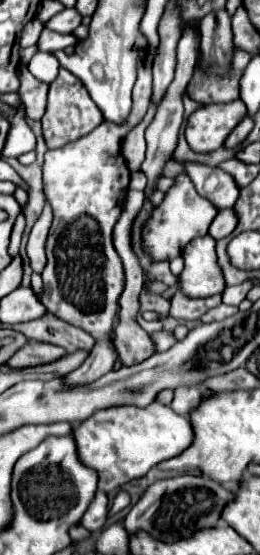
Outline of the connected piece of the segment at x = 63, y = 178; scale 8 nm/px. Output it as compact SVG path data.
M139 62L137 68L137 82L133 88L133 108L125 124L115 124L109 120L103 120L95 130L79 138L77 142L69 142L63 148L57 150L47 150L45 152L45 166L43 166L43 186L45 186L45 196L47 202L53 208L53 226L47 238L47 266L43 270L43 294L41 294L41 304L45 304L47 312L59 316L61 320L79 326L87 330L89 334L95 336L97 344L93 346L89 358L71 374L65 374L61 380L69 388L85 386L89 382L95 382L103 374L107 374L115 360L117 352L111 346L111 334L113 334L113 318L117 316L119 310L119 296L123 292L125 284L125 274L123 274L123 264L119 254L113 248L113 226L119 220L121 206L127 194L129 186L129 168L125 164L125 158L121 154L121 142L133 130L145 116L149 108L149 96L151 96L151 64L149 62Z

